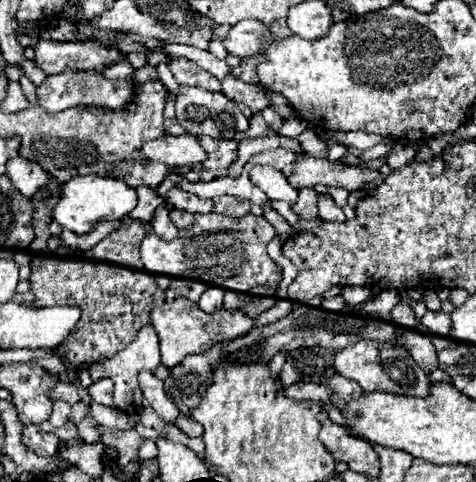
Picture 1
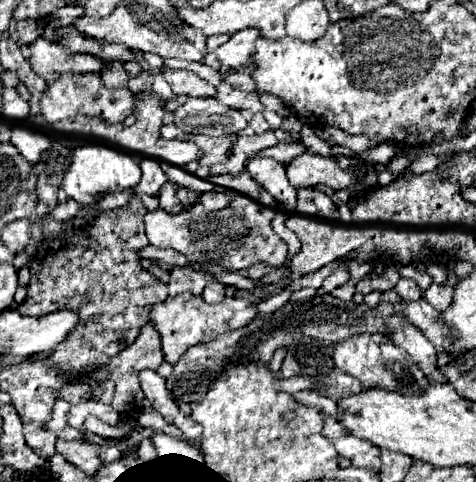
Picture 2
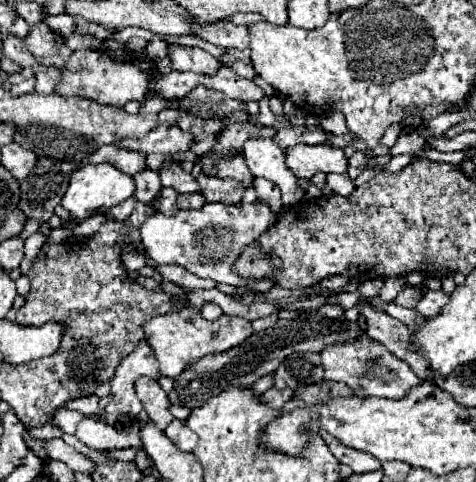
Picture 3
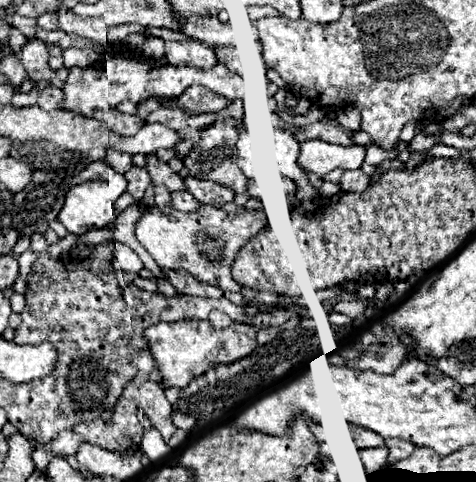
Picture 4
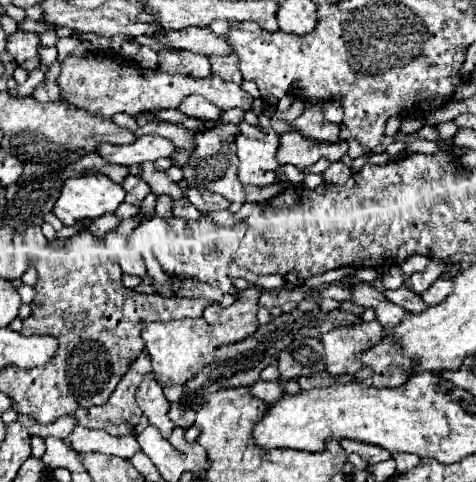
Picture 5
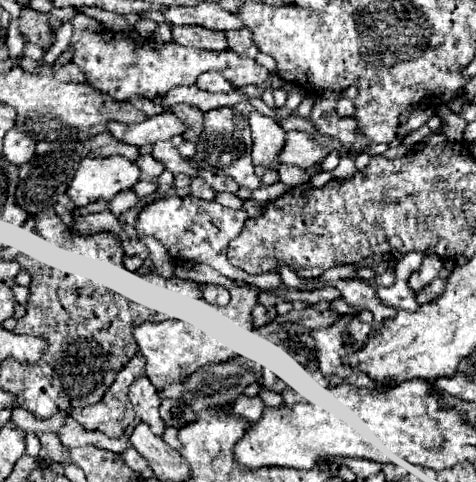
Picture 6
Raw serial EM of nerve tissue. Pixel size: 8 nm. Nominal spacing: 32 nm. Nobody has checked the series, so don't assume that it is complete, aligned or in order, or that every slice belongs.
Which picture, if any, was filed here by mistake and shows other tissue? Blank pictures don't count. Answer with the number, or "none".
none

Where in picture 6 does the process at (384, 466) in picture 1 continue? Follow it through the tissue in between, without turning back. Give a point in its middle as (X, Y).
(394, 473)

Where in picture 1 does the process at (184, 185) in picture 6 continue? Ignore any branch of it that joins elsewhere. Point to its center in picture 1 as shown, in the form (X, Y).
(162, 226)

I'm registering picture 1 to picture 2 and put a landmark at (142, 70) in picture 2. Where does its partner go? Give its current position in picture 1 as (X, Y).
(145, 56)

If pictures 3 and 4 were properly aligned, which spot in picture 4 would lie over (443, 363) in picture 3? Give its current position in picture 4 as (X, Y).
(437, 341)

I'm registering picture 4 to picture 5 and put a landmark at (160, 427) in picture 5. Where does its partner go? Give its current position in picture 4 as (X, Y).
(161, 430)

